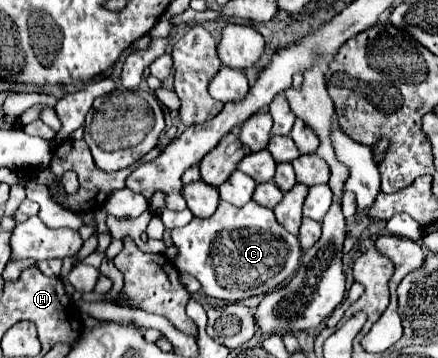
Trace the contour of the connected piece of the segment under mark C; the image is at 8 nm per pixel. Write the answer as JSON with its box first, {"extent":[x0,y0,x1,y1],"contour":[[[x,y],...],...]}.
{"extent":[171,201,301,301],"contour":[[[219,201],[211,217],[193,217],[189,225],[173,229],[171,237],[179,247],[175,267],[179,267],[181,273],[193,275],[207,295],[223,301],[239,301],[269,293],[297,271],[301,259],[299,239],[277,223],[273,211],[255,201],[243,207]]]}

